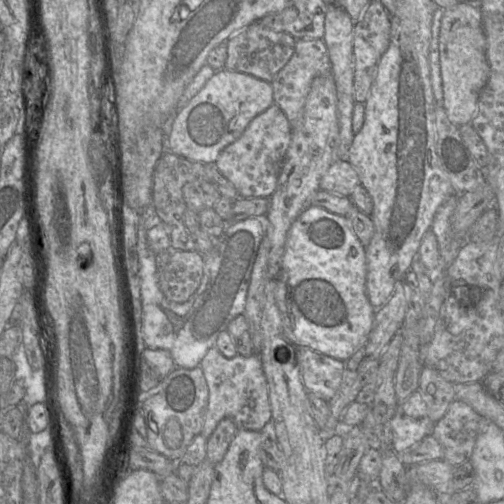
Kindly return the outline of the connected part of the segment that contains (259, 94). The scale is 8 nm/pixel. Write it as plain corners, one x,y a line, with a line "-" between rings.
225,68
218,70
187,105
179,108
173,118
166,151
196,162
216,163
224,148
236,141
250,122
273,104
270,82

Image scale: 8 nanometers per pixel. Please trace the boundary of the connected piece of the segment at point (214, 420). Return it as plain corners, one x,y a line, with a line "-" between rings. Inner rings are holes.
212,347
199,367
203,370
209,389
209,402
201,433
204,438
208,439
218,423
226,417
234,421
238,430
265,431
272,420
272,410
268,383
258,354
253,353
247,357
238,354
229,359
218,348

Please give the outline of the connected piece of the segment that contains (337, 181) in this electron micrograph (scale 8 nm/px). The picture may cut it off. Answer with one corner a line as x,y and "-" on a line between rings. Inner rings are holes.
336,159
322,177
320,181
320,190
339,196
350,197
358,185
361,185
361,183
354,167
347,161
347,159

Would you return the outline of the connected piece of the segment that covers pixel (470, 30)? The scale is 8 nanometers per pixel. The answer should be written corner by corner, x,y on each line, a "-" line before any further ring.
460,2
443,10
439,35
439,61
443,107
447,117
458,127
470,124
477,111
479,95
490,76
482,16
477,4

